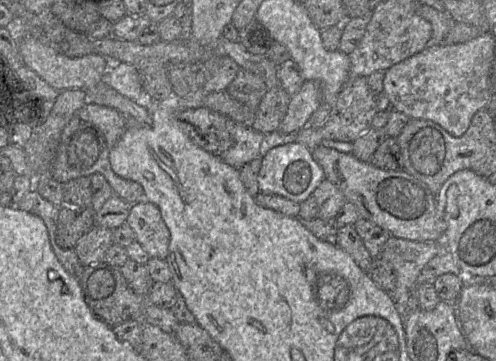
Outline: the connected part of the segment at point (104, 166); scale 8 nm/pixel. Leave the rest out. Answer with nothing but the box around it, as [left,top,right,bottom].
[49,103,144,205]

